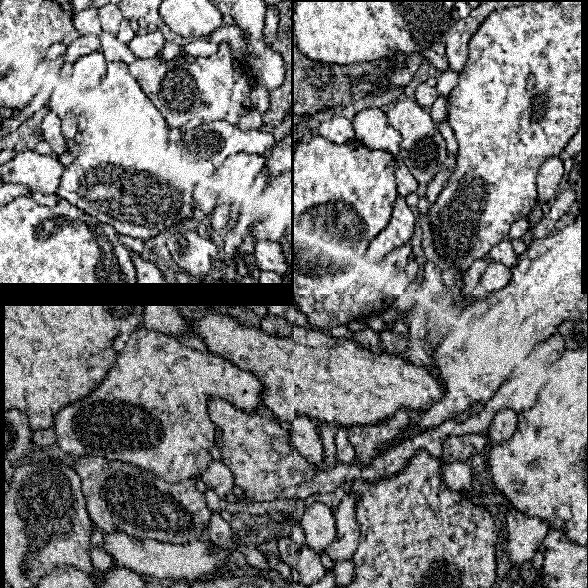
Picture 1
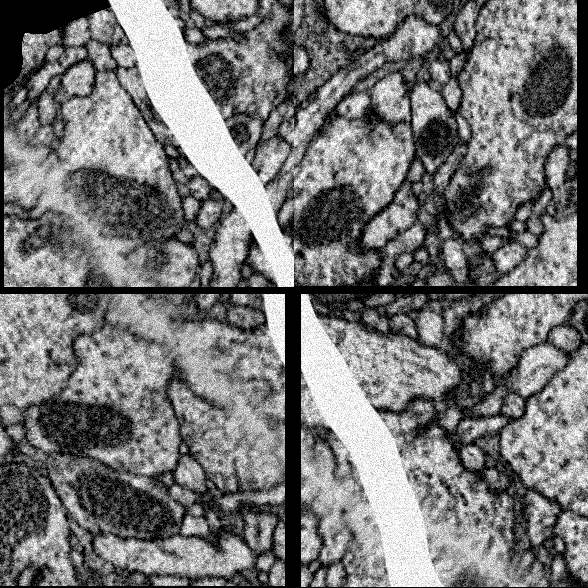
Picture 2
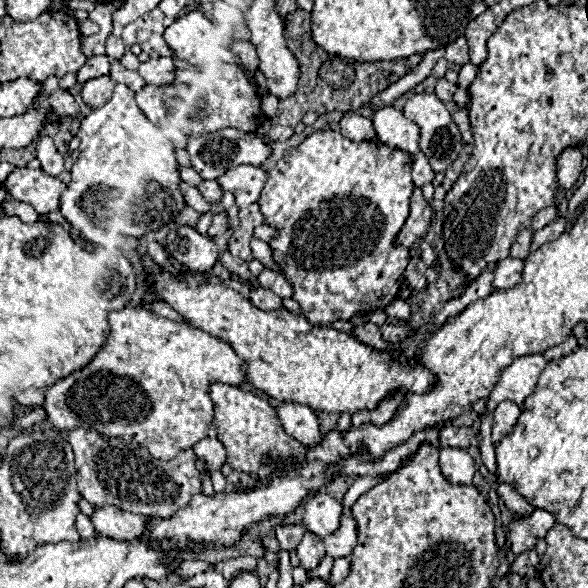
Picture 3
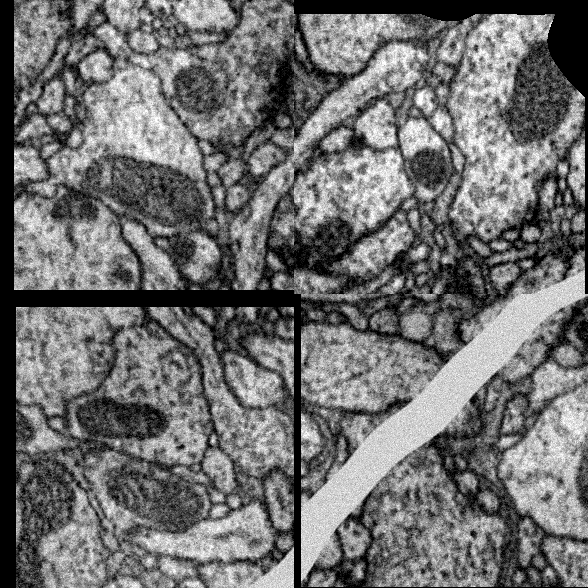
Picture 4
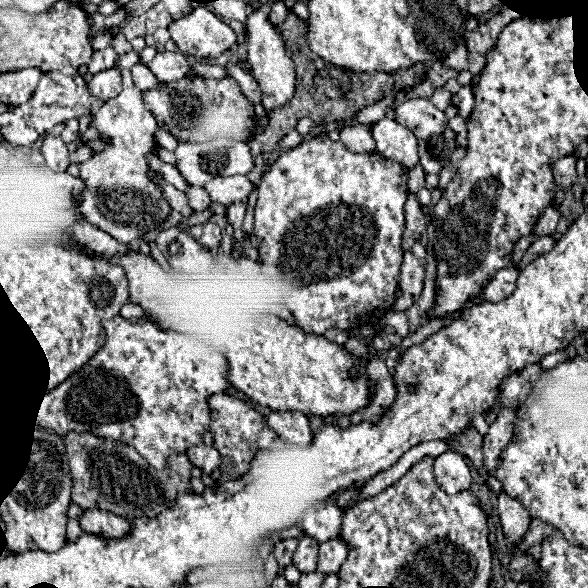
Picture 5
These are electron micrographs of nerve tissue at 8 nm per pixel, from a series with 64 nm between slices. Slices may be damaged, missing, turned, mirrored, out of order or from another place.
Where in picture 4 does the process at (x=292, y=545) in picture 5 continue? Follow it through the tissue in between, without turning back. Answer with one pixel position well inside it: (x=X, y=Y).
(x=285, y=507)

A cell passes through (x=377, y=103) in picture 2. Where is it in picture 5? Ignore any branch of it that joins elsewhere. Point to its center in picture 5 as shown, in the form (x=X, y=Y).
(x=393, y=141)

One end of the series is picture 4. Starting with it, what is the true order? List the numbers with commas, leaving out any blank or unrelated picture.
4, 2, 1, 3, 5

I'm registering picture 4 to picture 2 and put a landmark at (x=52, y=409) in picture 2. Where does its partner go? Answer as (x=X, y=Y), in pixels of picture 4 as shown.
(x=88, y=400)

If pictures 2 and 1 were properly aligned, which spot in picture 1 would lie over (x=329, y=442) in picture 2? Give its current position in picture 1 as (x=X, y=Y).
(x=351, y=440)

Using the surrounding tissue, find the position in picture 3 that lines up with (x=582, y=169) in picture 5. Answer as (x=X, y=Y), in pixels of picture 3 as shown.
(x=587, y=162)

